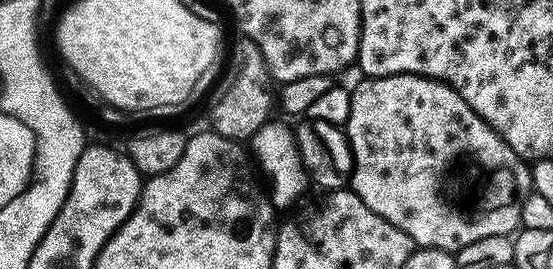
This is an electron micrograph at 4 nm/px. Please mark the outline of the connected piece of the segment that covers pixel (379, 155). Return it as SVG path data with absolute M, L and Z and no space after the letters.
M386 75L380 79L363 77L360 80L351 91L349 117L345 124L347 140L355 162L349 172L351 178L349 187L357 197L361 197L361 201L365 201L365 205L369 205L369 209L373 209L373 213L385 217L389 225L401 229L401 233L405 233L416 248L432 247L452 253L457 253L465 245L471 245L473 241L479 241L481 237L511 235L520 226L519 205L523 196L532 190L528 164L520 155L513 153L509 145L505 145L502 137L452 87L447 83L440 83L438 79L426 79L424 75Z

